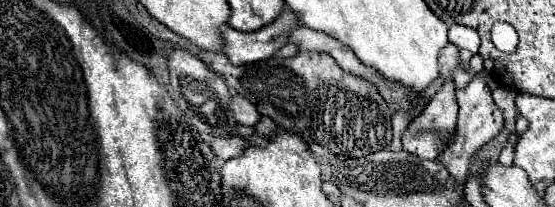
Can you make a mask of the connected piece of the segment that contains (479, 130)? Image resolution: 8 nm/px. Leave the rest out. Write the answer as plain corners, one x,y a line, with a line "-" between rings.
485,70
479,72
465,88
457,90
455,94
457,94
457,102
459,102
457,132
451,138
451,142
447,144
447,148
439,154
439,162
449,170
449,174
457,182
463,182
469,176
471,162
473,162
477,150
501,132
501,128
503,128
503,116
499,114
499,108
495,106
495,102
491,98
491,90
487,86
487,74
485,74

